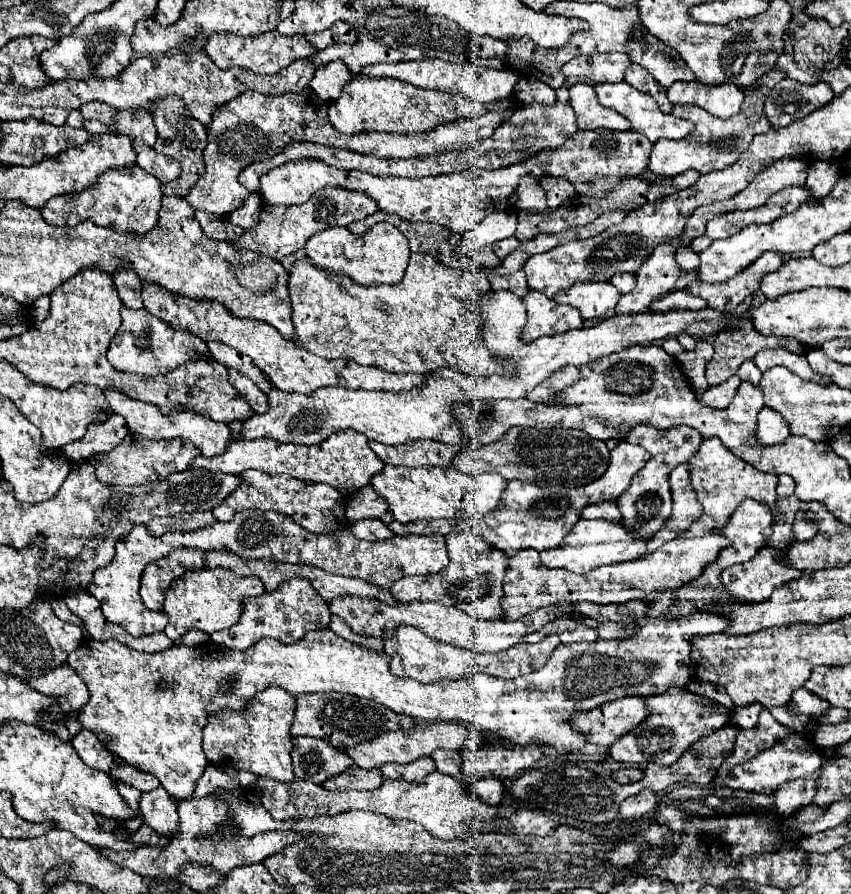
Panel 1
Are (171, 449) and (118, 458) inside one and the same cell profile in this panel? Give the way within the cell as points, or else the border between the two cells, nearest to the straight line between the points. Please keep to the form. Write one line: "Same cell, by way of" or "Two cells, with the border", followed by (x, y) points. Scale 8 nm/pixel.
Same cell, by way of (122, 461)

